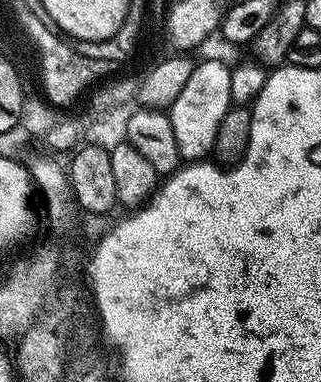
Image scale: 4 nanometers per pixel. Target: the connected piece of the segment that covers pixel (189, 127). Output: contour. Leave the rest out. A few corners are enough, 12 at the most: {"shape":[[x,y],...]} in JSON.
{"shape":[[199,60],[169,115],[187,162],[212,155],[231,68]]}

